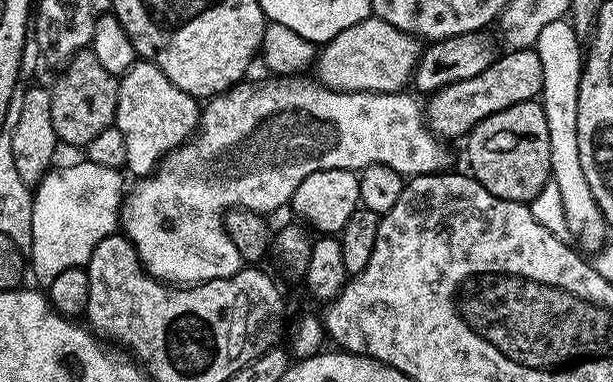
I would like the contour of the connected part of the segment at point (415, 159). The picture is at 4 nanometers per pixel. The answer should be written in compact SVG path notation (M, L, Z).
M278 76L274 82L258 82L253 86L250 80L243 81L223 94L217 94L209 99L201 107L198 128L189 140L171 150L161 162L158 163L153 174L148 174L137 179L134 191L125 195L120 211L120 230L125 234L129 242L134 245L138 258L142 261L142 267L147 274L158 279L159 282L177 284L179 287L197 286L200 282L211 282L221 278L231 278L237 270L243 269L244 263L240 252L236 252L236 244L228 236L228 232L222 227L223 217L228 210L241 208L243 210L278 210L282 205L289 203L294 197L296 188L308 176L313 174L324 174L327 172L361 172L366 166L387 166L403 176L415 174L436 174L447 169L450 162L450 154L446 151L447 143L443 139L430 133L423 107L413 98L410 92L399 92L397 94L373 94L364 92L340 92L327 86L323 86L317 80L308 82L302 76Z

